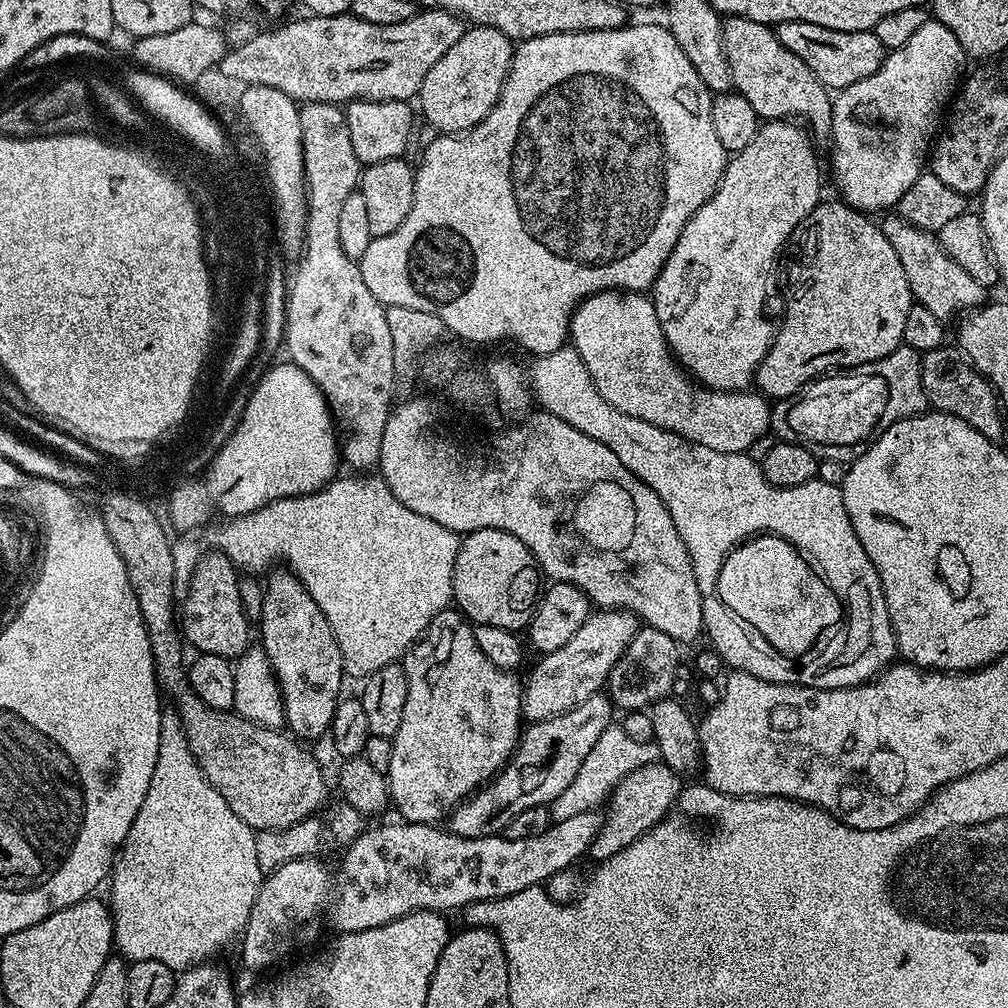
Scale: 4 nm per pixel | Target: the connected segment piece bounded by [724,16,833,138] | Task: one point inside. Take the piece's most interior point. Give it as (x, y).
(780, 86)

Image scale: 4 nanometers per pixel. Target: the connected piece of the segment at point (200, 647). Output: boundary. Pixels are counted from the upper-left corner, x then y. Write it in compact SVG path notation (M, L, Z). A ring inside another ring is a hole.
M219 550L205 551L196 561L196 569L192 572L192 579L186 585L188 597L182 600L182 636L189 645L196 647L197 653L218 654L229 658L239 658L249 647L248 628L250 621L242 610L242 598L238 598L238 575L236 565L231 564Z

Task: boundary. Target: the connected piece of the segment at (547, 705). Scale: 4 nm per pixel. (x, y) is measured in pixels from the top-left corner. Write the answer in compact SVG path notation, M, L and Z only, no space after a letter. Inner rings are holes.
M627 610L593 611L566 646L541 655L528 680L526 676L523 719L528 722L552 719L597 695L607 685L610 670L622 658L637 627L637 617Z

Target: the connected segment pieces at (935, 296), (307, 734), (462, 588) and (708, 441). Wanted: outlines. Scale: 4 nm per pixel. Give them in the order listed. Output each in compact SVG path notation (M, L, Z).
M888 214L882 220L882 227L890 246L894 246L894 254L898 254L898 262L902 262L902 270L906 270L906 282L912 291L913 301L926 310L938 314L945 322L951 321L951 316L959 317L973 308L979 308L985 303L986 290L946 250L942 250L939 239L933 233L922 230L910 222L906 222L899 214Z
M287 570L275 572L266 580L262 618L258 621L259 643L280 687L287 731L309 742L331 729L334 710L342 699L340 687L346 681L346 673L334 630L330 630L326 614L318 610L318 602L304 588L304 581Z
M483 528L467 533L460 541L458 558L454 558L454 578L452 579L452 599L455 607L473 625L502 626L513 630L527 629L532 621L532 613L542 592L542 573L534 554L514 534L497 528Z
M609 290L596 292L581 300L572 312L570 344L586 364L588 376L594 378L596 392L602 394L602 398L610 402L612 408L622 410L622 414L650 422L665 432L676 432L701 448L710 446L710 450L722 450L726 454L748 452L764 435L769 435L773 405L756 390L720 392L693 380L677 364L676 357L668 349L658 314L644 292Z

